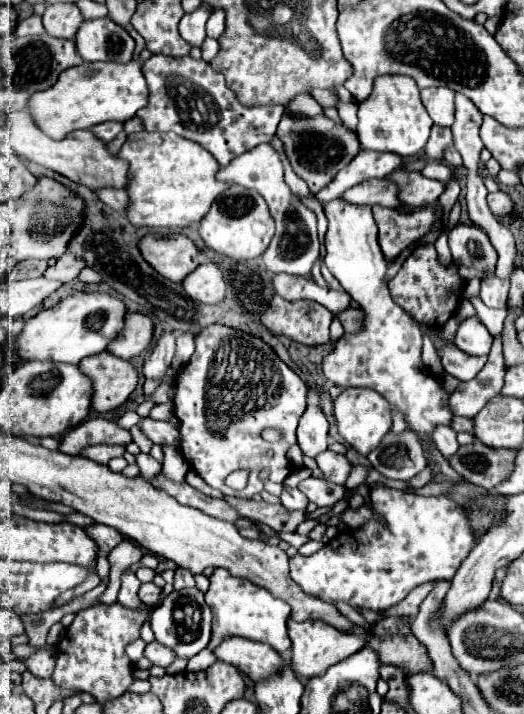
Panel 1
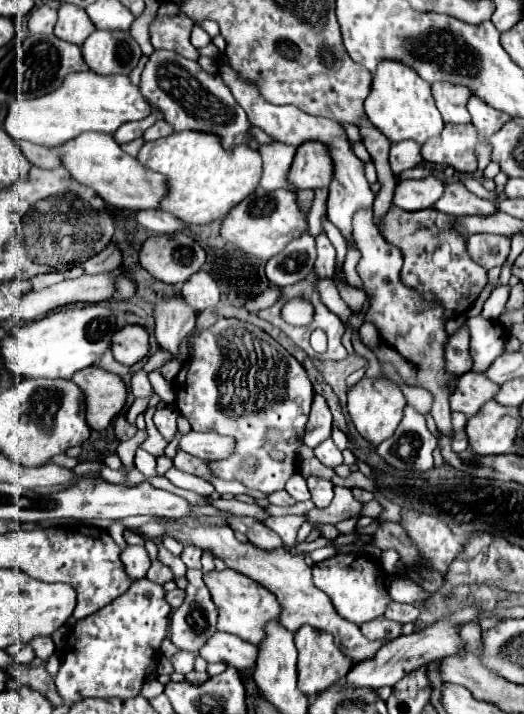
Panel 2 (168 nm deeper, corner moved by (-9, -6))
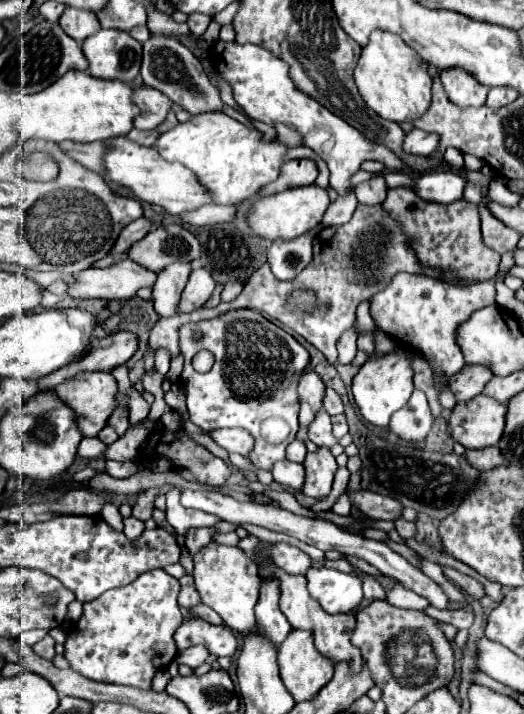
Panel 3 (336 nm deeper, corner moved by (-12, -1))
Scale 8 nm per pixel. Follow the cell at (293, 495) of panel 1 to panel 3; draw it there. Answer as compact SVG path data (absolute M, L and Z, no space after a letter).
M284 459L284 461L280 461L278 465L272 467L272 477L274 477L274 481L278 481L282 485L302 489L302 485L304 485L304 467L300 463Z

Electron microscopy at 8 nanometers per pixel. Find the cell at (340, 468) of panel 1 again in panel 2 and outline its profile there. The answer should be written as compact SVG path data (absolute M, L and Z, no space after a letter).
M331 438L325 440L321 446L317 446L313 452L315 452L315 456L317 456L317 460L319 460L321 464L325 464L325 466L329 466L329 468L333 468L333 470L343 464L343 454L341 454L341 450L333 444Z

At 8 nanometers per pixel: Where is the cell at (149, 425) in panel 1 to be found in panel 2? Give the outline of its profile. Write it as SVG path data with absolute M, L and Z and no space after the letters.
M189 432L179 438L179 450L193 454L205 462L227 458L233 452L233 438L215 432Z

